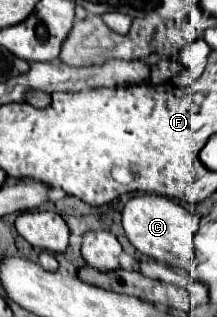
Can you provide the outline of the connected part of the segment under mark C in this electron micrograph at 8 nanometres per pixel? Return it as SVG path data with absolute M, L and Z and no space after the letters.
M135 195L123 209L123 229L127 239L139 253L167 263L169 267L191 269L191 263L195 261L193 237L199 229L199 217L183 209L179 203L173 203L171 199L159 195Z

